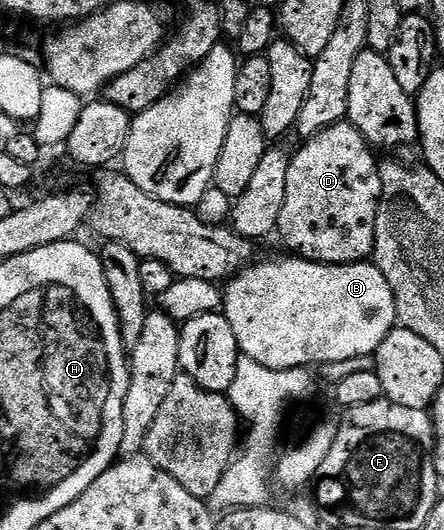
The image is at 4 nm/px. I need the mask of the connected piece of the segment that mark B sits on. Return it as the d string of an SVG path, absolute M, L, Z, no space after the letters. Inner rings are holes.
M295 254L272 258L272 276L268 276L268 292L260 292L260 308L222 308L222 315L230 322L241 353L276 371L372 356L398 324L390 282L375 262L319 264Z

